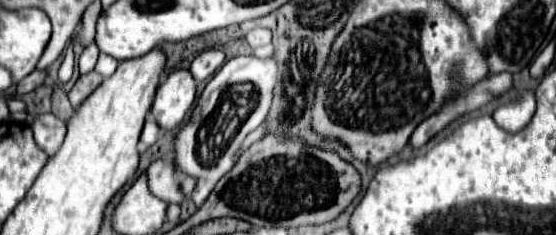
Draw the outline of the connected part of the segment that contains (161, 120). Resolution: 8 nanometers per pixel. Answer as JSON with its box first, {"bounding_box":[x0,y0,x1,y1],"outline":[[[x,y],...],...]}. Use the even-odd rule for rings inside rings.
{"bounding_box":[151,71,195,131],"outline":[[[173,71],[163,85],[159,85],[155,103],[151,107],[157,125],[163,131],[177,131],[185,125],[195,103],[195,81],[189,71]]]}

